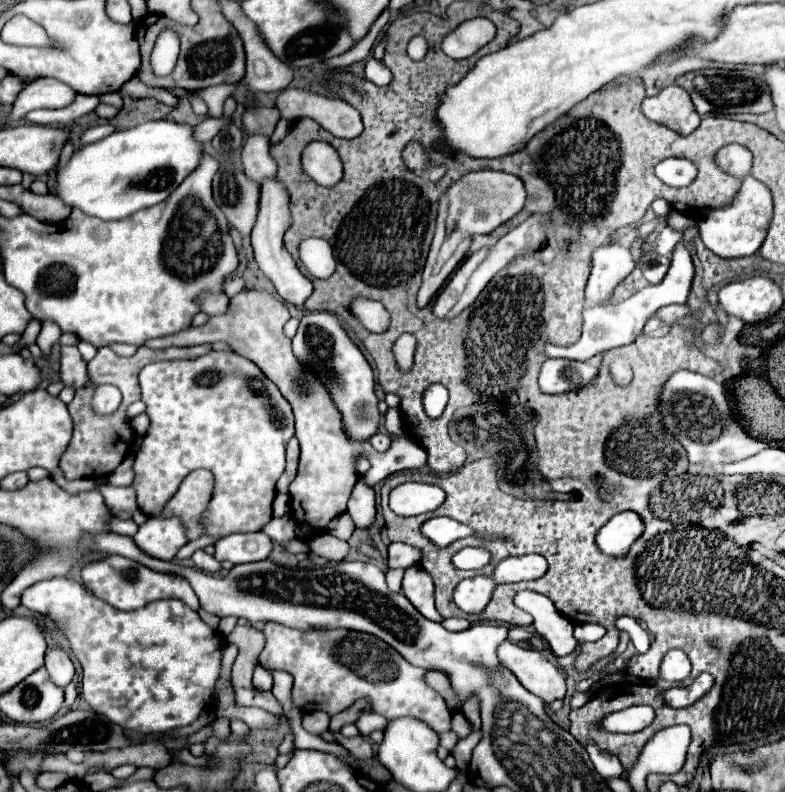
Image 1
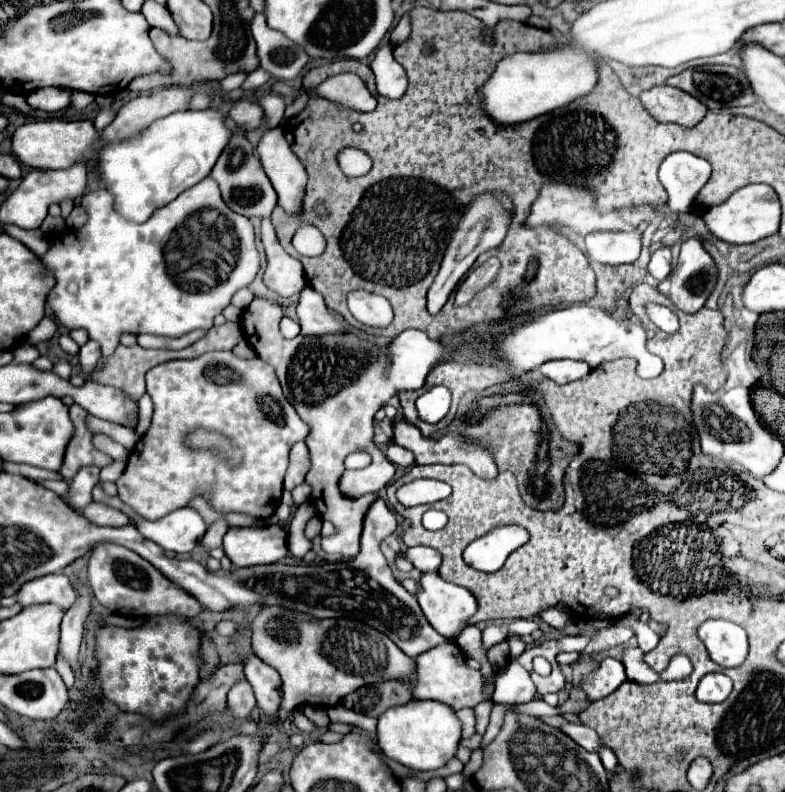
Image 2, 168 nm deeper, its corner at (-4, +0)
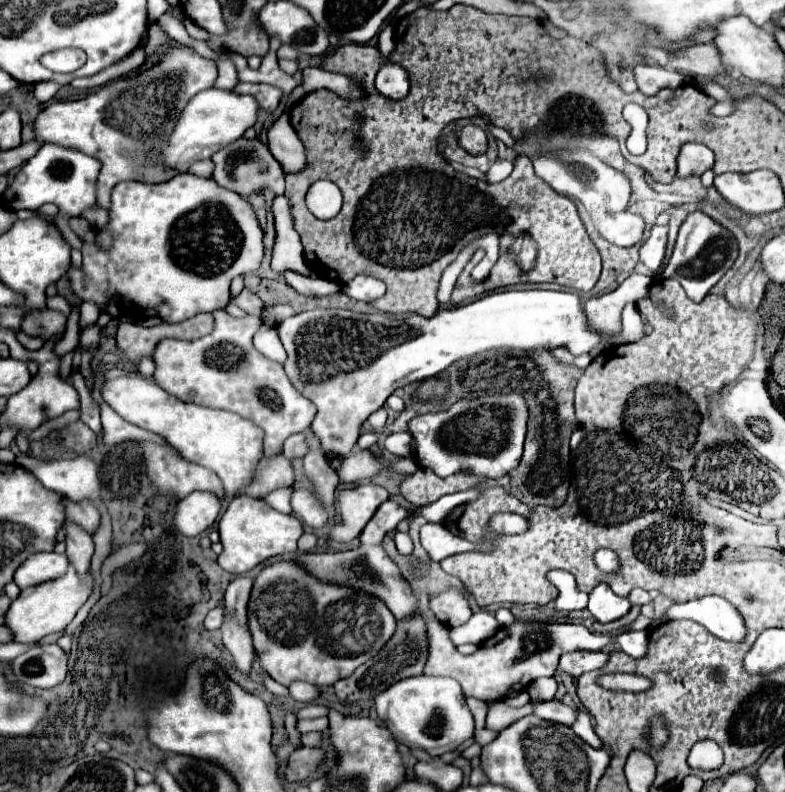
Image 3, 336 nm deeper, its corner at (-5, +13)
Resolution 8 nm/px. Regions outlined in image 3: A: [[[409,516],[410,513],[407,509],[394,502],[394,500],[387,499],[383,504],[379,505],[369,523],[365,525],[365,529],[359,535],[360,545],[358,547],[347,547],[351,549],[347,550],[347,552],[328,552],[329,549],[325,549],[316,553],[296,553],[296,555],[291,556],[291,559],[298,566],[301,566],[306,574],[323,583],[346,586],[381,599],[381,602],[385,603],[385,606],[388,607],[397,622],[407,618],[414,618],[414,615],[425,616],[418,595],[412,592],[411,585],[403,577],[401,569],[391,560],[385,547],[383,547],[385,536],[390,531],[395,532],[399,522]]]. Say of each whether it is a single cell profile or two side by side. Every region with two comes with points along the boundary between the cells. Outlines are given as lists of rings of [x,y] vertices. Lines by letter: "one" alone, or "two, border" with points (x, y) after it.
A: one

